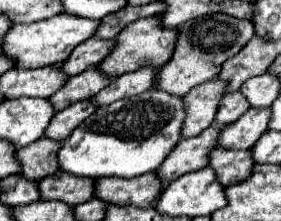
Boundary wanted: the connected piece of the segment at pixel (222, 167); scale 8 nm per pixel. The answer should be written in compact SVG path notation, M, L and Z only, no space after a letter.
M215 148L211 152L211 166L215 168L219 182L223 186L231 186L249 178L249 174L253 172L255 160L249 150Z

